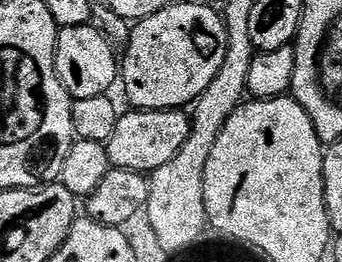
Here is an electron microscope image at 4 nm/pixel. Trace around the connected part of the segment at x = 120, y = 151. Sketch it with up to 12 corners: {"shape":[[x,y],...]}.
{"shape":[[183,109],[121,113],[108,160],[148,176],[190,136]]}

